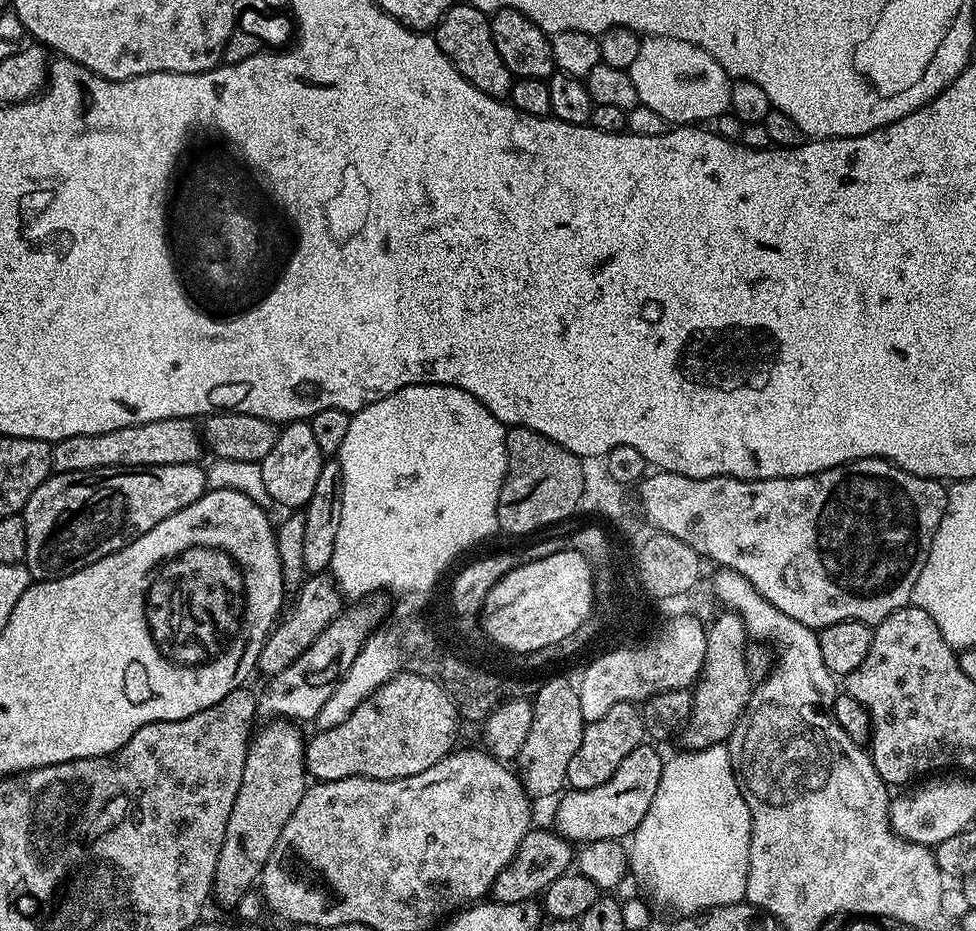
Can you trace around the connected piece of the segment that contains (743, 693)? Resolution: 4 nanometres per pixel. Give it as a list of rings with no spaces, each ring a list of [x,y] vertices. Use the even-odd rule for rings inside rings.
[[[720,610],[712,624],[710,620],[706,631],[704,669],[691,689],[692,713],[682,729],[683,747],[688,750],[724,744],[743,716],[754,687],[746,662],[750,637],[740,615]]]

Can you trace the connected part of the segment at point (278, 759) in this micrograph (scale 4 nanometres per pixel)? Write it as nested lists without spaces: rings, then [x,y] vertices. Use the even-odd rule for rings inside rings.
[[[268,722],[263,725],[265,728],[255,733],[251,737],[248,745],[248,757],[246,758],[246,766],[242,766],[242,786],[238,786],[238,798],[234,798],[234,810],[230,810],[230,822],[226,822],[226,838],[222,838],[222,850],[218,852],[218,866],[214,870],[214,882],[212,883],[212,896],[220,904],[239,905],[241,898],[249,893],[248,888],[259,881],[262,870],[266,866],[266,862],[270,858],[270,854],[274,850],[274,842],[278,842],[278,834],[282,834],[282,826],[286,826],[286,822],[290,822],[290,814],[294,814],[294,810],[298,810],[298,802],[302,802],[302,794],[307,790],[310,783],[308,768],[304,764],[304,746],[306,743],[305,733],[300,733],[295,723],[292,722]]]

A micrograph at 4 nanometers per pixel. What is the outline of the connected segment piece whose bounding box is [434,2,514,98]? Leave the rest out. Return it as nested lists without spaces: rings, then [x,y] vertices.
[[[470,2],[453,3],[448,12],[440,19],[434,29],[436,45],[451,64],[482,94],[504,98],[511,93],[513,74],[502,62],[502,54],[498,54],[498,46],[494,46],[492,22],[489,13],[483,8],[475,8]]]

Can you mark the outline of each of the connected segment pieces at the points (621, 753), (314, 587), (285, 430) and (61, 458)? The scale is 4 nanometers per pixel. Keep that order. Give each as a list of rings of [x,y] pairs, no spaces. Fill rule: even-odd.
[[[615,704],[602,714],[602,718],[585,723],[582,742],[574,758],[570,758],[570,767],[566,770],[569,789],[590,790],[602,786],[622,766],[622,758],[630,754],[639,744],[645,743],[644,718],[641,709],[635,704]]]
[[[309,575],[291,597],[286,611],[276,621],[271,634],[264,639],[260,657],[256,660],[256,668],[264,671],[265,677],[268,678],[277,676],[279,672],[286,670],[286,666],[290,666],[290,662],[294,662],[294,658],[298,658],[298,654],[302,654],[302,650],[306,650],[306,646],[310,646],[314,638],[318,638],[318,634],[322,634],[322,630],[326,630],[326,626],[330,626],[332,619],[340,615],[341,611],[340,589],[337,588],[331,575]]]
[[[308,420],[285,423],[279,429],[274,450],[260,461],[262,479],[274,504],[284,510],[303,509],[310,502],[310,494],[314,494],[314,485],[318,482],[318,474],[322,474],[325,459],[322,450],[318,450],[318,441],[314,439],[314,430],[310,430]]]
[[[191,419],[155,420],[145,424],[126,426],[122,430],[110,430],[106,434],[82,434],[74,438],[62,438],[52,444],[50,462],[52,472],[89,472],[95,468],[145,468],[146,466],[178,466],[195,464],[201,458],[202,436]]]

